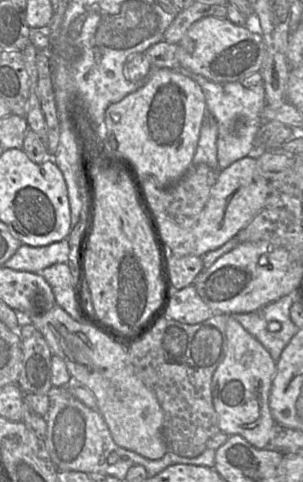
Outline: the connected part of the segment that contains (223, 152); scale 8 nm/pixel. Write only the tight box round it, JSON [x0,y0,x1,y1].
[172,65,265,170]

